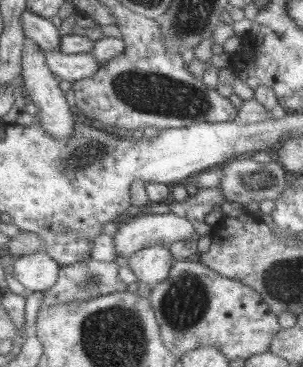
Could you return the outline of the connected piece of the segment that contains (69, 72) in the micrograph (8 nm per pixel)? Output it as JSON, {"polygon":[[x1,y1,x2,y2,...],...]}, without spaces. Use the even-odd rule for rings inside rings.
{"polygon":[[60,50,43,52,48,67,51,67,50,71,72,83,94,75,101,64,90,52,77,54,68,54]]}

